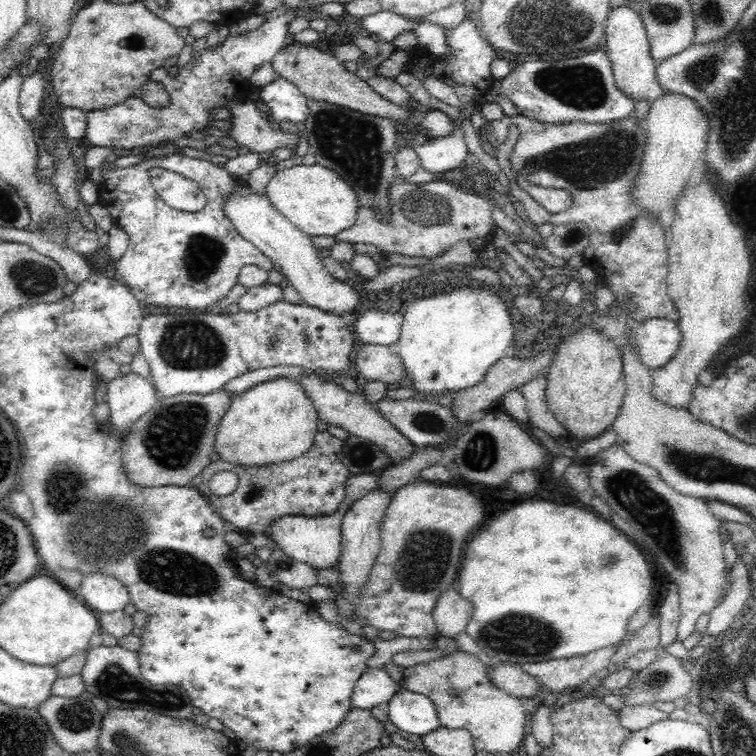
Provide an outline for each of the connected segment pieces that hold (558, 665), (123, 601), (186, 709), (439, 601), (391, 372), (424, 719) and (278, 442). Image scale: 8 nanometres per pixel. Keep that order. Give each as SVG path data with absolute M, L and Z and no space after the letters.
M626 629L626 634L619 643L593 650L588 654L540 662L521 662L518 665L524 672L534 676L541 688L560 692L565 688L582 686L595 677L596 672L607 668L614 653L626 645L632 636L634 631Z
M84 574L77 597L97 614L123 610L129 603L129 594L115 578L103 574Z
M96 646L85 652L84 664L79 672L83 680L84 690L93 698L106 702L109 709L139 709L174 719L192 720L194 709L185 690L172 684L152 684L141 675L136 652L121 646Z
M455 586L442 592L437 596L432 609L438 634L444 637L455 637L464 631L472 611L472 603L464 600Z
M358 343L353 370L367 381L382 380L385 384L400 380L405 374L399 353L393 347L374 344Z
M399 689L385 705L388 721L402 732L423 737L440 727L435 706L427 696Z
M296 377L276 378L256 384L239 395L234 395L232 405L222 418L214 440L214 450L219 460L232 466L246 468L270 467L280 462L292 462L308 452L317 434L316 411L308 397L303 394Z

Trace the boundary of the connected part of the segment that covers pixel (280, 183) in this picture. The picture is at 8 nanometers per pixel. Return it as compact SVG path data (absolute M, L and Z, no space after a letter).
M302 162L301 164L276 171L266 184L265 194L269 201L288 221L296 225L308 236L336 236L341 230L351 227L357 216L357 196L339 174L316 162Z

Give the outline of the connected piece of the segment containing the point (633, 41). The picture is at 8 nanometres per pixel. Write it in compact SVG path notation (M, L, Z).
M630 6L616 8L607 16L608 28L605 35L604 46L614 75L615 87L632 102L638 103L645 100L649 106L654 104L664 90L658 83L656 64L649 56L649 44L643 24L635 9Z

